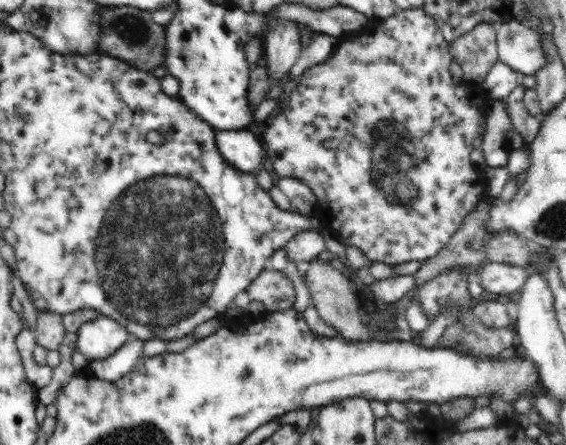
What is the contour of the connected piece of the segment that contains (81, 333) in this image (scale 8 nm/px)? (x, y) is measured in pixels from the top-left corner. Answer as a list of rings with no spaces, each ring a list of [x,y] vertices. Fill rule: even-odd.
[[[98,318],[94,322],[86,322],[77,330],[76,348],[86,360],[108,358],[114,354],[130,338],[118,322],[110,318]]]

